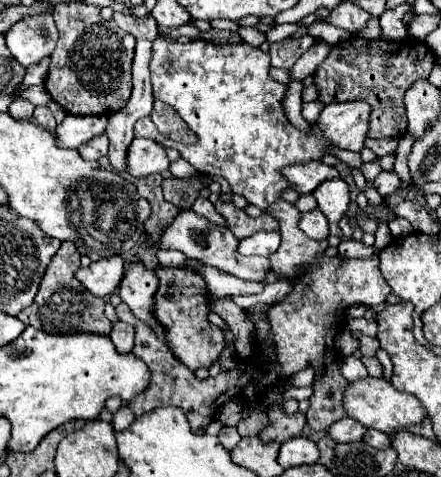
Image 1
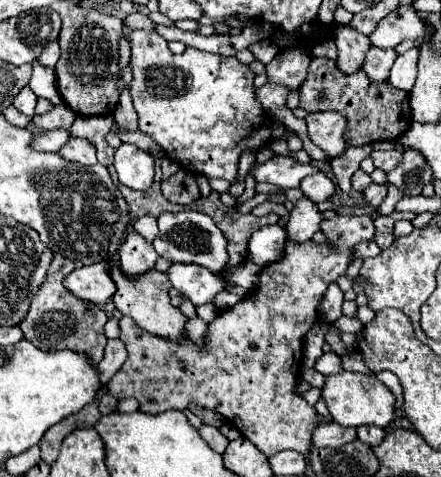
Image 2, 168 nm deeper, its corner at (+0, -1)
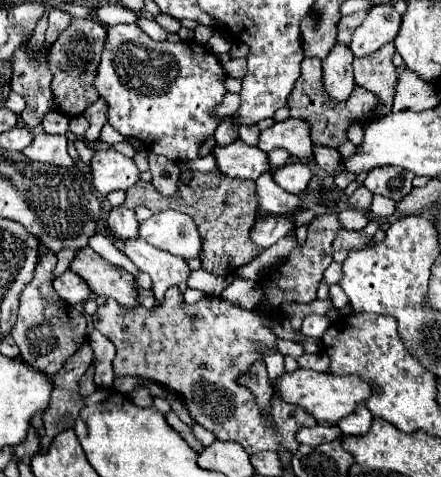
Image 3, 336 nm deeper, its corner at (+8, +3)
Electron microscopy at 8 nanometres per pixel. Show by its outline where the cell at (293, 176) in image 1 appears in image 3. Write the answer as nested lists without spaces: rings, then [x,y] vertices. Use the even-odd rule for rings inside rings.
[[[234,140],[226,146],[214,146],[212,156],[216,158],[216,166],[222,170],[222,174],[232,178],[256,180],[256,174],[276,170],[268,166],[268,156],[260,148],[248,146],[242,140]]]

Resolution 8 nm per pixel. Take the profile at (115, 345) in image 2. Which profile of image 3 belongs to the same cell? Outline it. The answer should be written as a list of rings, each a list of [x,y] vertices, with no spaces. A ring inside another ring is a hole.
[[[92,364],[92,366],[88,368],[88,372],[84,374],[84,380],[80,380],[78,390],[80,390],[82,396],[88,396],[88,394],[92,394],[92,392],[96,390],[96,386],[94,386],[94,364]]]

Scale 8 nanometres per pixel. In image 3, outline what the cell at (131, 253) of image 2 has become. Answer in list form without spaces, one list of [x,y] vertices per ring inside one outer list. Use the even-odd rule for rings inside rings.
[[[112,206],[108,212],[108,224],[110,230],[120,236],[120,238],[136,238],[136,230],[138,230],[138,220],[134,210],[122,206]]]

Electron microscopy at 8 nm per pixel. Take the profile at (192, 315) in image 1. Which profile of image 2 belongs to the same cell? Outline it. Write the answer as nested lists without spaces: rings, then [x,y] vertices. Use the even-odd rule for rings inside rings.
[[[112,266],[112,280],[116,282],[116,294],[114,294],[116,308],[122,314],[132,316],[140,328],[144,328],[150,334],[156,334],[158,338],[166,338],[166,340],[178,342],[178,344],[182,344],[188,338],[188,332],[186,332],[188,318],[180,312],[180,308],[172,306],[172,302],[170,302],[168,292],[170,292],[172,284],[170,284],[170,278],[166,272],[150,270],[148,274],[142,274],[140,278],[124,278],[120,268]]]

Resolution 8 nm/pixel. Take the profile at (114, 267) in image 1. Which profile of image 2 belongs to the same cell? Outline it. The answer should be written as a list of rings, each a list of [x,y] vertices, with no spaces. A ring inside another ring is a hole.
[[[98,262],[92,266],[76,268],[64,278],[64,286],[82,300],[102,306],[116,292],[116,284],[110,276],[110,264]]]

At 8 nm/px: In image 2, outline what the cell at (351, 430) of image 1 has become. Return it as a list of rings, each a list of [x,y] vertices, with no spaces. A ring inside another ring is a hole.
[[[328,422],[328,424],[320,424],[314,430],[312,442],[316,448],[340,448],[348,442],[356,440],[356,428],[346,428],[340,426],[336,422]]]

